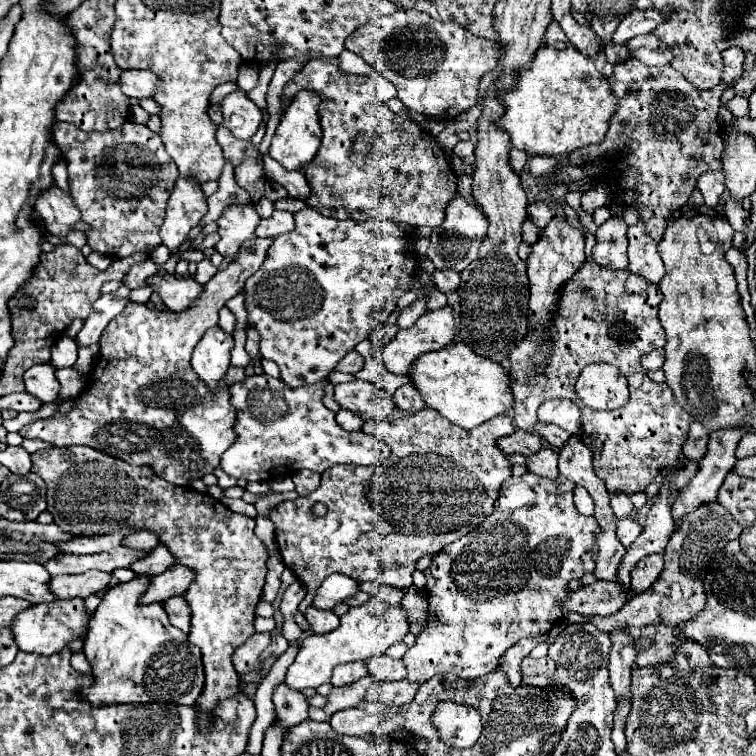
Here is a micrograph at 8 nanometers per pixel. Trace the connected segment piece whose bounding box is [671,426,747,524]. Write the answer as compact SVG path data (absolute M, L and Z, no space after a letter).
M737 426L737 428L725 428L725 430L717 430L717 432L711 432L709 436L709 446L707 446L707 454L699 460L699 472L697 476L683 488L679 490L673 506L671 506L671 514L673 514L673 520L675 524L679 524L679 520L691 512L691 508L697 508L699 504L705 504L705 502L715 502L717 500L717 492L719 492L719 486L723 484L727 472L735 466L737 458L735 458L735 448L739 444L739 440L747 434L747 428L743 426Z

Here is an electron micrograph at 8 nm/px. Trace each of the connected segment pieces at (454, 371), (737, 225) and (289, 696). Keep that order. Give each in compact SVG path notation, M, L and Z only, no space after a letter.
M453 342L443 350L427 352L411 366L411 382L421 392L425 404L453 424L469 430L513 408L511 374L499 362L473 352L469 344Z
M727 196L725 206L723 206L723 212L725 212L729 224L733 226L733 230L743 232L743 228L745 228L745 218L749 216L749 212L741 206L741 202L737 202L733 196Z
M281 684L273 694L273 704L277 712L277 724L287 732L289 728L301 724L309 718L309 702L301 692L291 692L285 684Z

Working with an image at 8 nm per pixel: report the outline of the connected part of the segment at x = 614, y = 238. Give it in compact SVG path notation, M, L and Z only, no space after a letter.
M617 206L617 216L609 218L597 228L597 244L593 250L593 260L603 268L625 270L627 260L627 224L623 222L623 206Z

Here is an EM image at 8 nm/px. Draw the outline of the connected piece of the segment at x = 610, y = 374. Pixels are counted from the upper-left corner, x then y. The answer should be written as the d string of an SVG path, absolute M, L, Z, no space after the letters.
M589 364L583 368L575 392L581 404L593 410L613 410L629 400L627 378L611 364Z

